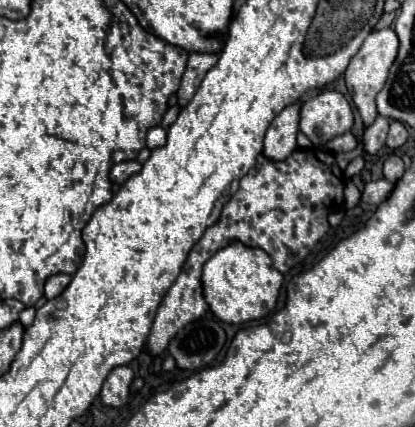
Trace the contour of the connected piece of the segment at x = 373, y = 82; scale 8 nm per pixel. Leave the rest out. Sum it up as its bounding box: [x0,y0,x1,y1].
[346,29,398,125]

